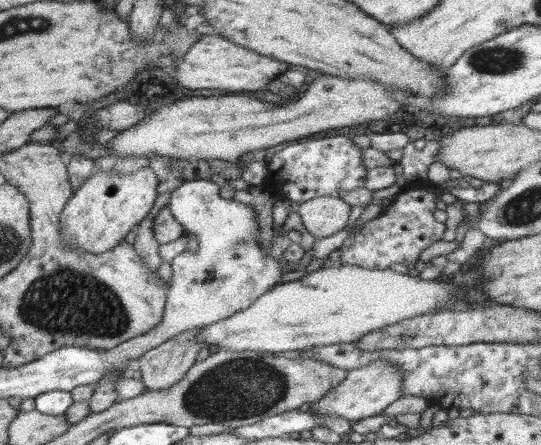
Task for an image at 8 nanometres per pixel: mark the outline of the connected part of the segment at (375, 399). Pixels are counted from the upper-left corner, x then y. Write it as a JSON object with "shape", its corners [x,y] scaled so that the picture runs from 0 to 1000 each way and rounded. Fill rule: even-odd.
{"shape":[[[706,807],[691,816],[677,818],[677,825],[641,834],[643,847],[625,867],[610,874],[599,894],[573,910],[573,928],[588,935],[628,935],[647,955],[688,935],[708,930],[713,915],[739,894],[743,885],[743,843],[736,825],[725,816],[713,816]]]}

